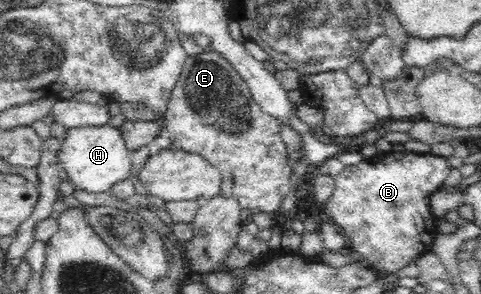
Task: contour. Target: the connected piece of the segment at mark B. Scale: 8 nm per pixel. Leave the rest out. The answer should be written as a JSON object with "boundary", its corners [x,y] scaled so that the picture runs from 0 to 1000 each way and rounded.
{"boundary":[[[813,514],[790,520],[782,534],[757,537],[742,558],[717,561],[715,575],[694,599],[696,639],[682,687],[672,694],[684,748],[709,772],[723,837],[755,871],[755,898],[782,925],[800,935],[821,929],[894,850],[900,813],[911,793],[911,741],[892,707],[900,656],[923,629],[921,616],[938,558],[929,534],[902,524],[859,524],[854,517]]]}

